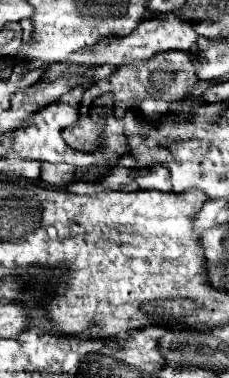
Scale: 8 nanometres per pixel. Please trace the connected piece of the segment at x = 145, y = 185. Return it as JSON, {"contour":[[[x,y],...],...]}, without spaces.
{"contour":[[[153,165],[147,175],[139,175],[134,181],[141,190],[171,191],[171,171],[165,165]]]}

